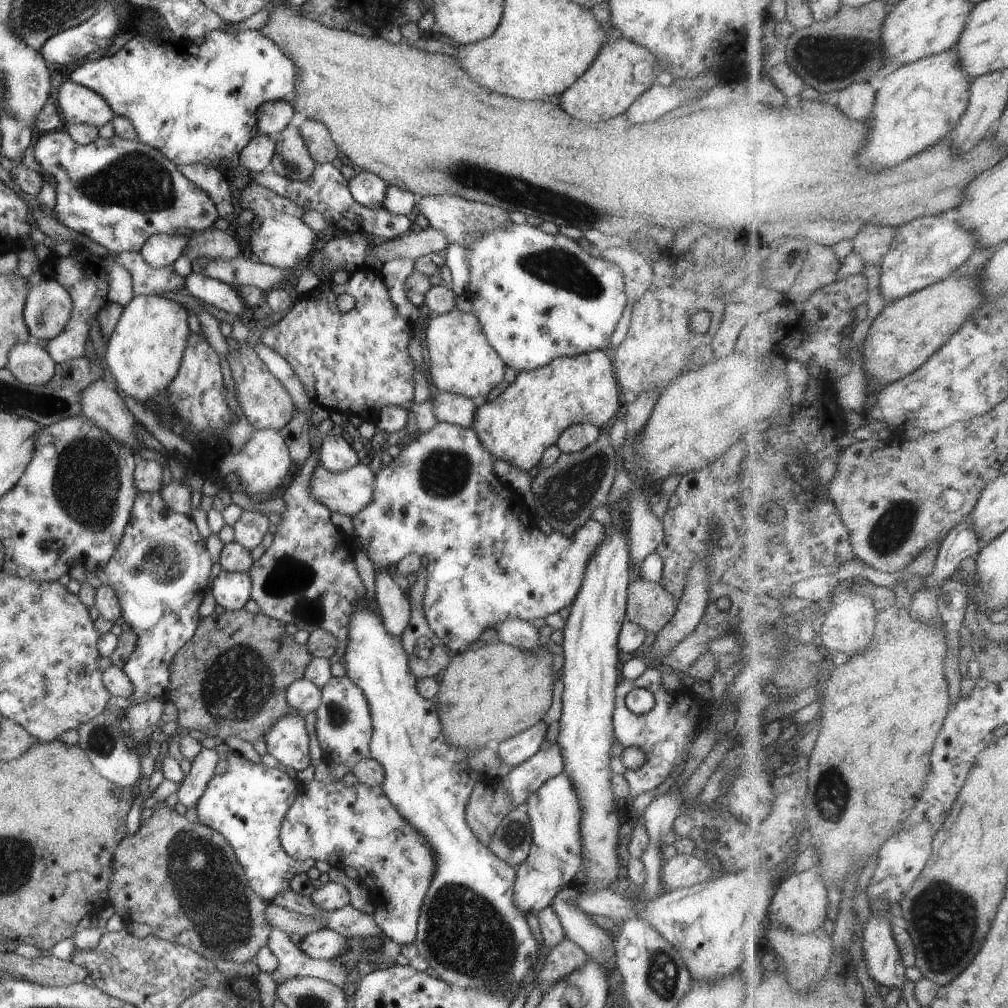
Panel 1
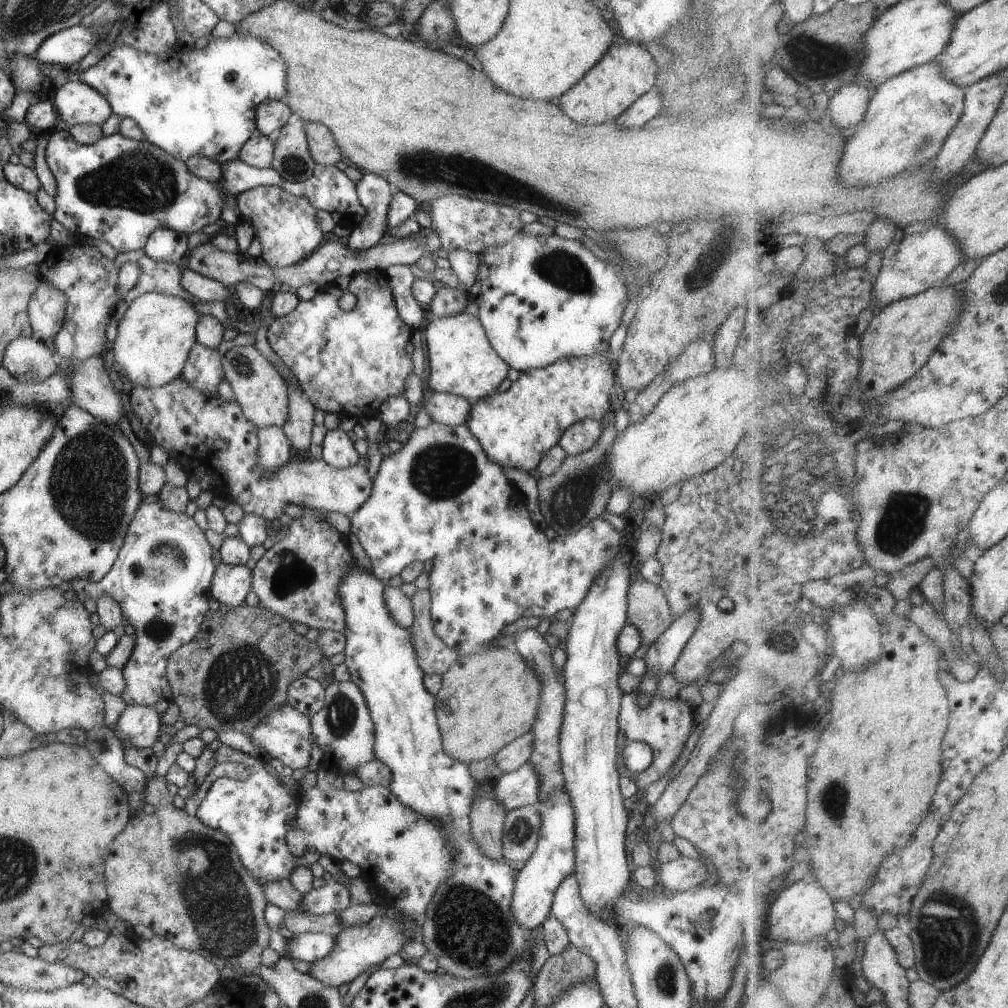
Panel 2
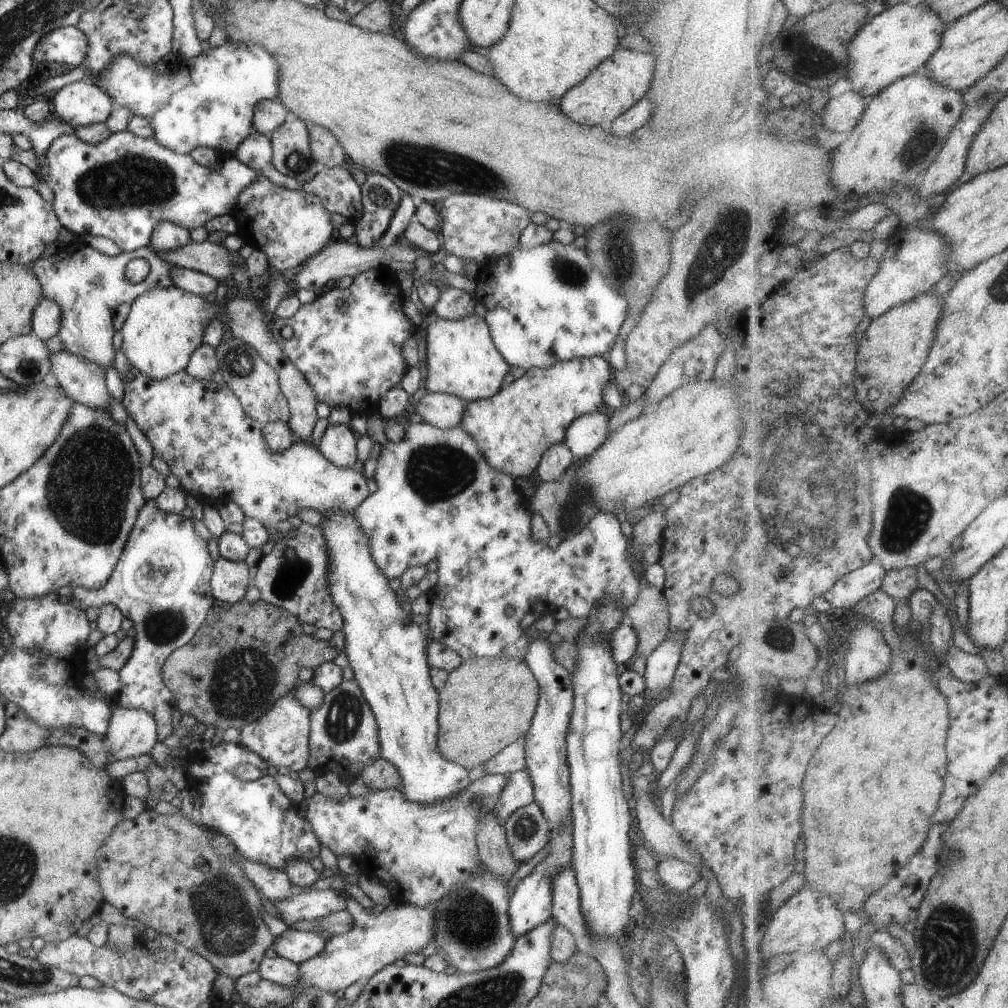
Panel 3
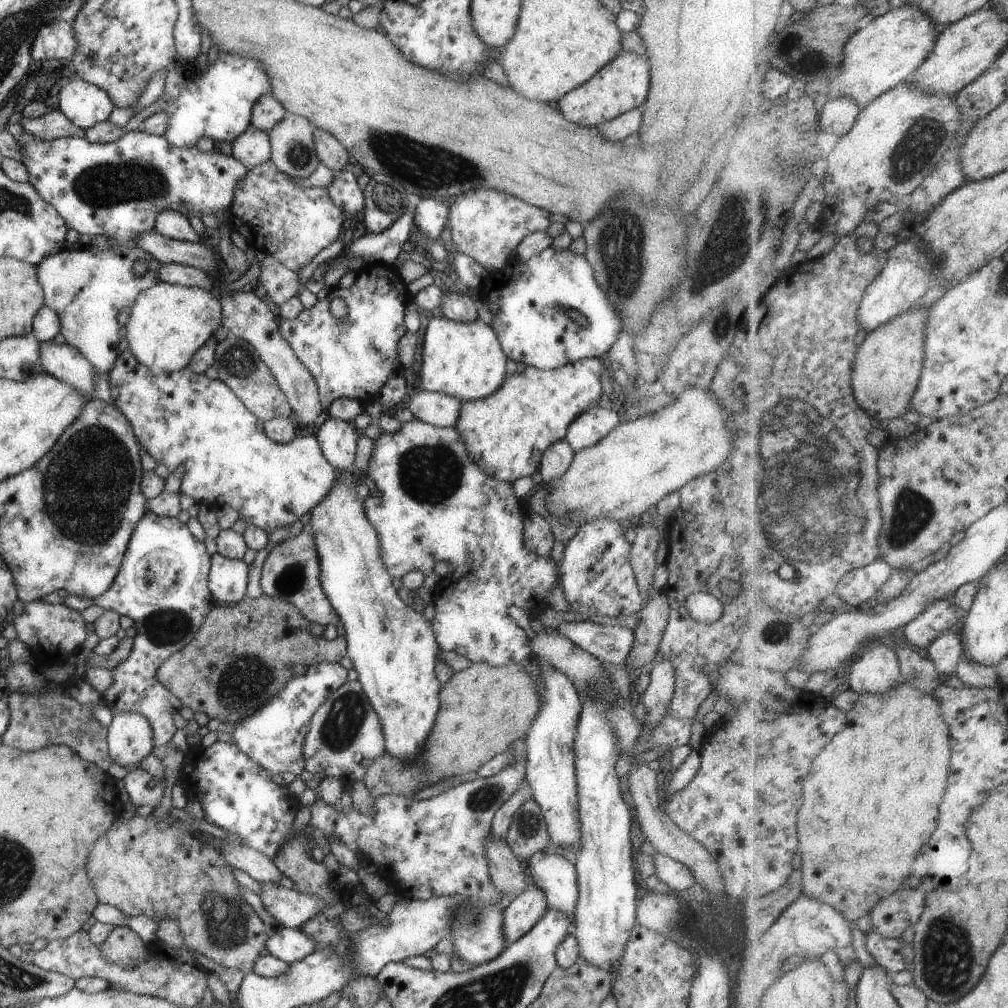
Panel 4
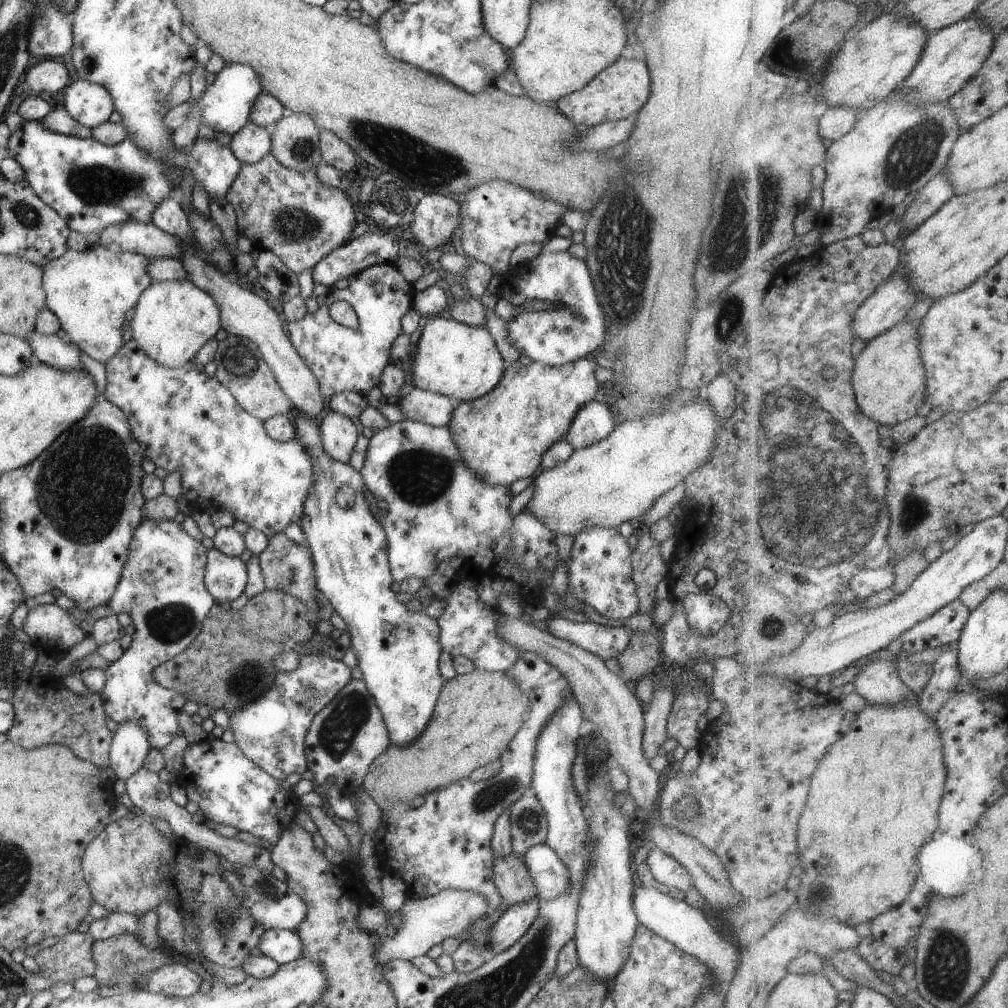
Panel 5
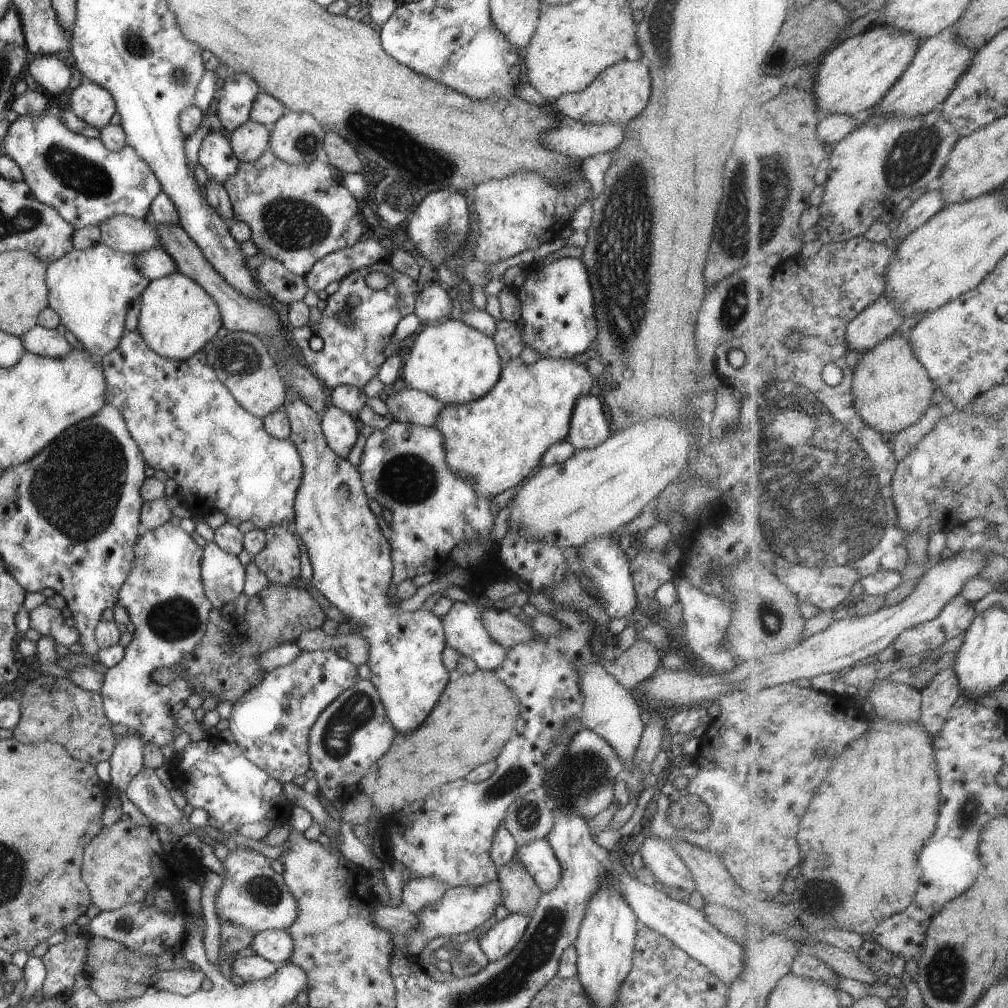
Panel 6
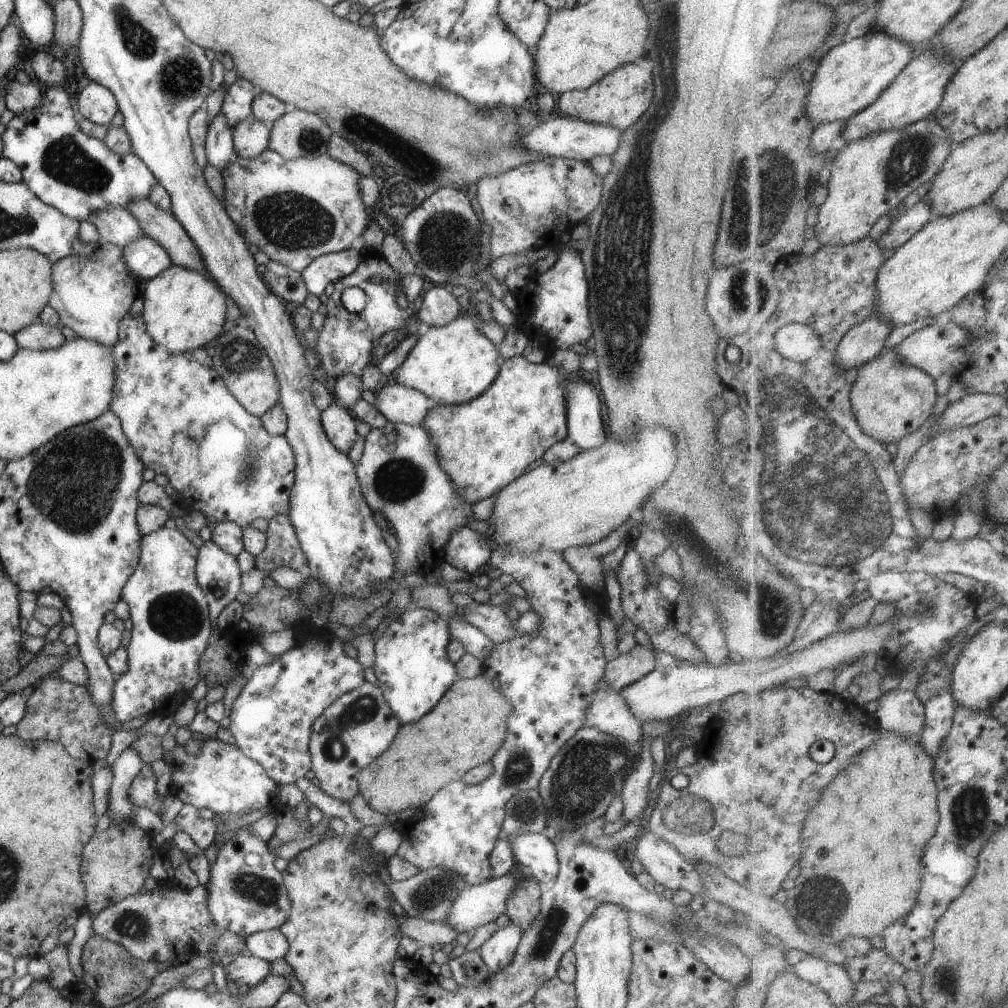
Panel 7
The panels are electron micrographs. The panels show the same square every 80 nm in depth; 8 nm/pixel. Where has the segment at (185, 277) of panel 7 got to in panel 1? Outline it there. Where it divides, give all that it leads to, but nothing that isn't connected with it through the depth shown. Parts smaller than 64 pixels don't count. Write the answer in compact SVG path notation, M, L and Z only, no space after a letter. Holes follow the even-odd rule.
M135 295L123 307L111 336L107 339L105 361L110 373L107 380L110 387L118 394L144 404L159 394L173 380L181 354L185 350L185 340L189 330L187 314L190 311L178 303L167 300L160 295Z

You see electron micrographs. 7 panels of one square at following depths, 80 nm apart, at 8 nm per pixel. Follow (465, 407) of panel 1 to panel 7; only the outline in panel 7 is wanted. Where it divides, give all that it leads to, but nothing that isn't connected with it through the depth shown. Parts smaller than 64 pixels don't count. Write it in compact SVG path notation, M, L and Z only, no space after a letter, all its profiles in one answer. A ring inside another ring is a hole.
M386 384L374 393L373 406L390 423L420 424L426 412L435 405L418 390L395 384Z

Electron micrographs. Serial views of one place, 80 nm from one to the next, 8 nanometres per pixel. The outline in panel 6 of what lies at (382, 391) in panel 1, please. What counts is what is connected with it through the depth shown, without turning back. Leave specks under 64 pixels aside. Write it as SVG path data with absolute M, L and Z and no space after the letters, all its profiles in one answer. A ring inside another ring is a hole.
M387 260L375 261L373 264L358 268L339 281L337 290L326 298L326 305L321 312L322 317L319 322L308 321L303 326L291 330L291 338L303 355L305 364L321 381L327 394L339 385L353 385L362 390L365 382L376 375L377 369L385 360L381 351L388 344L397 322L406 314L414 312L414 298L419 289L420 285L416 281L397 272ZM373 271L383 272L389 277L391 284L380 290L367 287L363 278ZM350 294L357 296L360 301L358 305L349 309L345 306L345 298ZM342 311L350 316L349 326L339 323L335 317ZM313 335L319 336L322 340L321 349L316 352L307 344Z

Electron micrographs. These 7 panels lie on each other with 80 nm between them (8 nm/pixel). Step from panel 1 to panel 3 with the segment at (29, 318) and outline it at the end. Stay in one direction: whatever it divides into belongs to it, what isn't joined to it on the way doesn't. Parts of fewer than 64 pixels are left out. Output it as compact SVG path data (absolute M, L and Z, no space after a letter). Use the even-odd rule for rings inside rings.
M42 295L39 302L33 306L31 312L31 334L38 340L45 342L52 336L56 336L60 328L61 308L60 305Z

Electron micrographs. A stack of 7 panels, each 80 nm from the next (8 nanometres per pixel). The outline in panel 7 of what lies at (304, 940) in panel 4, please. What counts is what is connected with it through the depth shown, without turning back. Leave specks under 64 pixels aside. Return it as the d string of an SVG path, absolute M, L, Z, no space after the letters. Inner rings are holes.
M278 928L257 931L243 939L251 955L268 963L271 963L276 958L284 958L288 947L287 939Z

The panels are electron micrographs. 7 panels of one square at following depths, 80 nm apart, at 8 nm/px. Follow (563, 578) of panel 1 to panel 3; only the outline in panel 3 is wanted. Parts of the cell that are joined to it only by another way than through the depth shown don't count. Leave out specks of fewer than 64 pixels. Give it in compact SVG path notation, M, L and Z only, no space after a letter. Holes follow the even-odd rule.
M424 421L419 422L419 424L411 424L406 423L406 427L404 430L403 438L399 440L399 442L387 442L385 446L381 447L381 452L379 452L379 456L377 456L377 462L375 462L375 474L374 474L375 484L377 485L377 490L373 492L373 494L369 494L355 510L352 511L353 518L355 518L355 522L359 524L359 528L361 528L361 532L367 536L367 548L369 548L369 554L371 554L371 558L373 558L373 564L379 568L379 572L383 572L383 576L385 578L392 579L399 577L409 566L418 566L423 565L425 566L428 562L435 561L437 563L436 568L436 576L437 580L435 583L435 586L431 589L429 592L430 594L430 612L427 616L427 627L425 630L427 630L429 636L433 638L433 640L437 640L439 644L443 644L443 646L447 646L447 648L451 648L453 652L456 654L459 654L459 657L462 660L467 660L467 658L484 658L487 656L497 656L497 658L517 658L517 659L523 659L523 654L527 652L527 648L525 648L525 644L527 644L527 639L524 638L522 634L522 629L519 628L518 624L519 621L525 616L526 614L532 614L534 616L543 616L545 613L551 614L555 613L557 609L564 608L567 610L569 615L571 617L585 617L587 616L587 612L591 612L593 610L593 600L595 600L595 604L599 604L605 596L609 596L609 594L613 594L615 596L615 602L621 606L621 610L625 611L625 608L627 606L631 606L633 602L635 602L635 596L637 596L637 588L639 588L638 584L638 577L633 574L631 571L631 567L629 566L629 562L627 562L627 542L625 540L625 537L623 534L621 534L621 530L619 528L619 522L615 515L613 514L606 514L603 512L599 512L577 532L574 536L569 536L569 538L563 538L561 539L561 542L557 545L555 550L551 550L546 542L537 542L537 540L533 540L531 538L531 514L535 514L535 512L529 512L529 498L535 494L535 490L532 492L528 491L521 491L521 489L514 484L514 480L517 478L513 478L513 476L508 476L507 474L502 474L499 472L499 470L494 470L493 468L490 468L487 465L487 462L485 461L485 458L483 458L483 454L479 452L479 448L477 448L477 444L475 444L475 440L467 432L463 432L459 426L455 426L452 428L447 429L441 429L435 426L432 426L431 424L425 423ZM507 608L511 608L513 612L511 614L507 614Z

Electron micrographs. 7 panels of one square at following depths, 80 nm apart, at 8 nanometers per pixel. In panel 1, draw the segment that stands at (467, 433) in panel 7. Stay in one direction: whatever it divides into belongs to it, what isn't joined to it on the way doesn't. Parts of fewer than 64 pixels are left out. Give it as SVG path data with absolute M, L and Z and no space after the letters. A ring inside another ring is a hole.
M600 349L574 357L554 358L542 367L518 371L515 380L507 384L501 394L476 406L471 429L490 456L527 473L530 468L538 465L543 451L548 446L555 445L559 434L570 424L589 423L601 429L615 416L620 404L617 399L618 384L613 372L612 362Z

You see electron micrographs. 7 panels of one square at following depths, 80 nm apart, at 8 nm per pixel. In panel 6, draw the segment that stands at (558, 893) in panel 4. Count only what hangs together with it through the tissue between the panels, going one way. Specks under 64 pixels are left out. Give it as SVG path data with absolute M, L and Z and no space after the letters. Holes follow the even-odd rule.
M546 837L520 844L516 847L515 857L540 886L542 894L555 888L561 867Z

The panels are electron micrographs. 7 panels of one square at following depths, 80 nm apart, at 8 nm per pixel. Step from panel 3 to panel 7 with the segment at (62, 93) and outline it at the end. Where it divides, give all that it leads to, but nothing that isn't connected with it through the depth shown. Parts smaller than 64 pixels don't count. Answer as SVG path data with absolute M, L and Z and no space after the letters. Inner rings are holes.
M91 81L76 94L72 94L75 115L98 125L110 125L118 110L113 93L103 85Z

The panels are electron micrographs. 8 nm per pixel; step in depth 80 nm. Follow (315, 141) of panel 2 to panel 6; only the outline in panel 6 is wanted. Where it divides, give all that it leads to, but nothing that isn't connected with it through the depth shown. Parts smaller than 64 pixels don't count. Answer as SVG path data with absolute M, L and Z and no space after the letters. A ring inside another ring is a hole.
M326 131L323 137L323 150L328 164L343 173L359 173L365 161L358 156L355 149L339 135Z

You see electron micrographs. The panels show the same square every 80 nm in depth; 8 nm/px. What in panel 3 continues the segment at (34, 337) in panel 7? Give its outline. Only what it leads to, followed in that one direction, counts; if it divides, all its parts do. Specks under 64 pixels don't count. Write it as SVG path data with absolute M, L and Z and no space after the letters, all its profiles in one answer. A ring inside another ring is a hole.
M65 350L49 353L49 362L55 384L71 402L108 412L111 396L105 387L103 368Z

